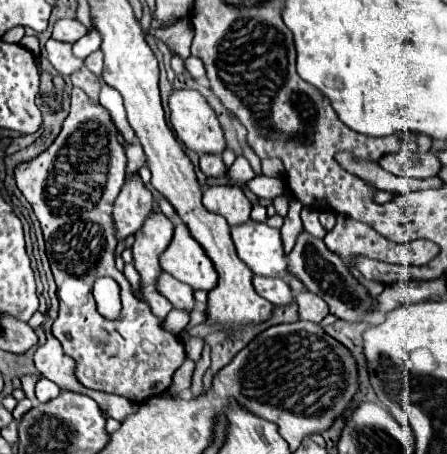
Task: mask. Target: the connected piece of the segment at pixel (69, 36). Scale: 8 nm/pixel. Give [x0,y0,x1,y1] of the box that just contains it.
[53,20,89,42]

